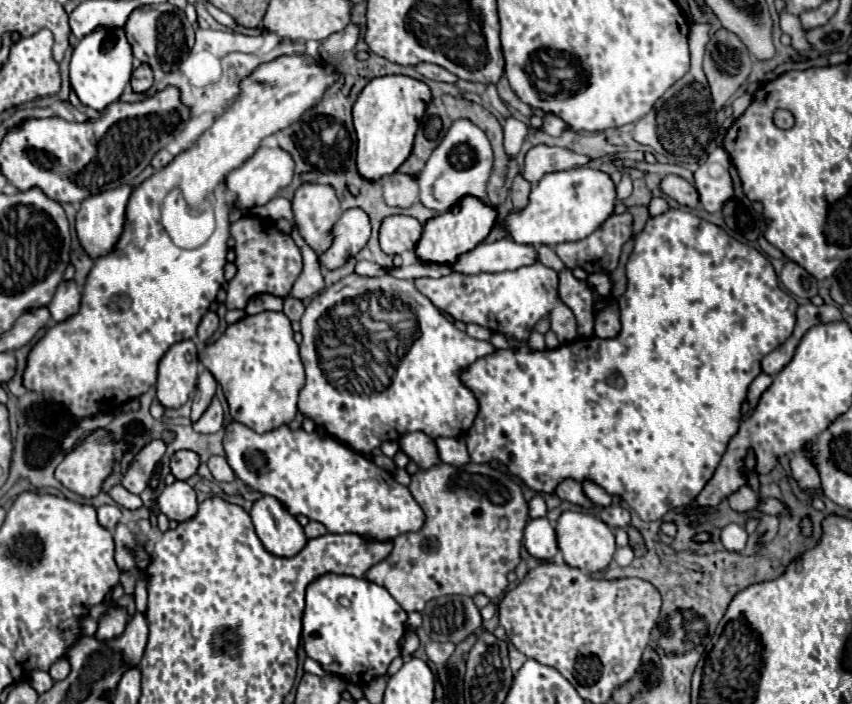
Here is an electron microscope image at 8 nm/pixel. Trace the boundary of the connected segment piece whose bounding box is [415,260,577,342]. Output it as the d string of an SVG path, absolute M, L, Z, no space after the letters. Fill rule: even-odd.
M539 260L531 266L521 266L513 272L497 272L497 274L475 274L475 276L465 276L465 274L457 274L451 272L449 276L441 276L441 278L415 278L415 288L425 294L441 312L447 312L449 316L453 316L455 320L461 320L465 324L479 324L491 332L499 332L509 340L517 340L517 342L525 342L535 324L545 316L551 314L553 320L553 330L559 336L561 342L571 342L577 338L577 322L573 318L573 312L561 302L559 294L557 294L557 272L543 266Z

